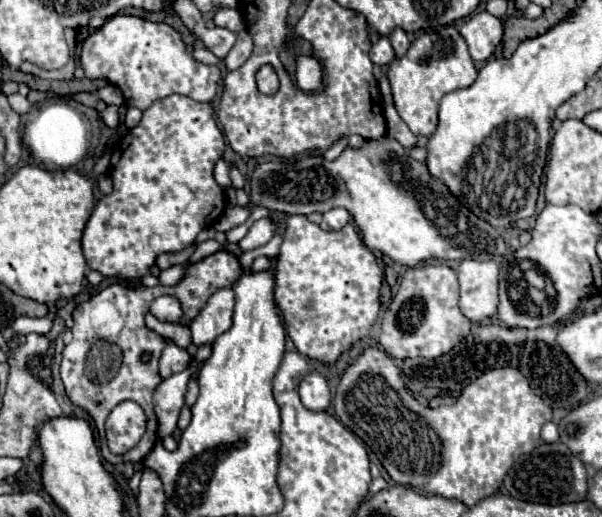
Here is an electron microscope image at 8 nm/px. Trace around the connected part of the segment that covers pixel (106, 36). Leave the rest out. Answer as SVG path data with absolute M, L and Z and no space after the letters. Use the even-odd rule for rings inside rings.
M112 16L106 24L88 36L82 46L80 66L86 78L106 78L116 84L128 106L146 110L152 102L170 94L184 94L198 102L212 102L218 90L218 66L196 62L180 38L168 24L154 24L136 16Z

